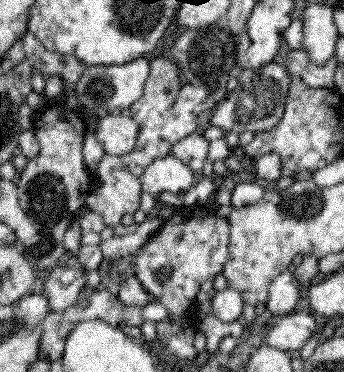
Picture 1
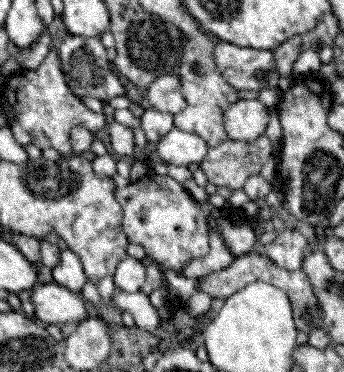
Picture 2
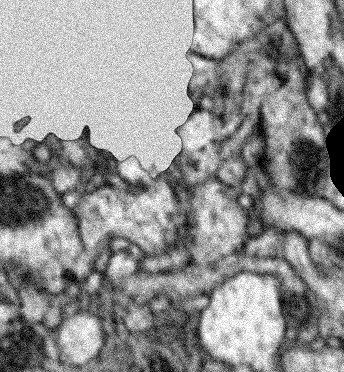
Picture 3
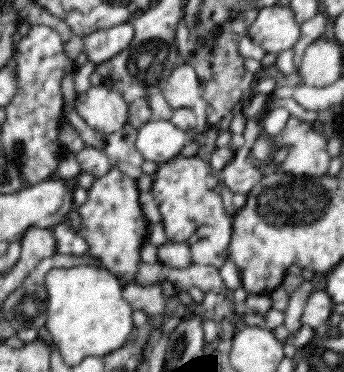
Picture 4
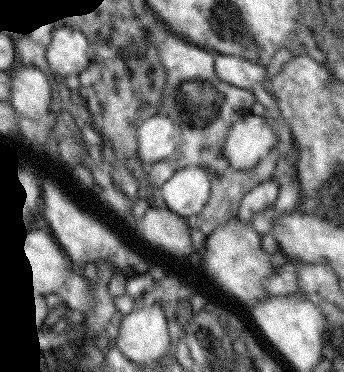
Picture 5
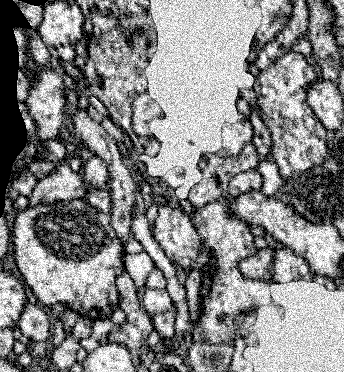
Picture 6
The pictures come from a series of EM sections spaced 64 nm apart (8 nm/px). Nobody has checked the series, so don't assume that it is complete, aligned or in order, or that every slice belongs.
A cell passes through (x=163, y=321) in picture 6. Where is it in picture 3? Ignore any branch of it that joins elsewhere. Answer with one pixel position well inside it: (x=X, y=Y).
(x=178, y=257)

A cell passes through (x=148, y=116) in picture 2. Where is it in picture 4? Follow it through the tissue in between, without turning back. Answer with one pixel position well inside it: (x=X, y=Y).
(x=183, y=118)

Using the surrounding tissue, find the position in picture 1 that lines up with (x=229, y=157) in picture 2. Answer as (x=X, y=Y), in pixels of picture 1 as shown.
(x=120, y=191)

